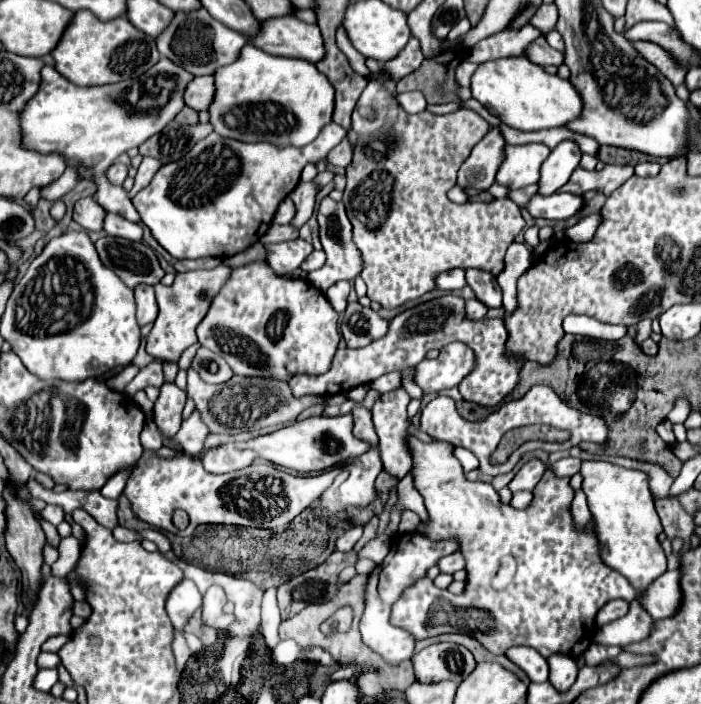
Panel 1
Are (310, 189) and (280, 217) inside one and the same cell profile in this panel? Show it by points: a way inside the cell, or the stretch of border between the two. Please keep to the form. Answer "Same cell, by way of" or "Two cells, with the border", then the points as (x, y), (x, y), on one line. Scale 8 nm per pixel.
Two cells, with the border (289, 196), (295, 202), (296, 207), (296, 215), (295, 218), (292, 218), (291, 224)

